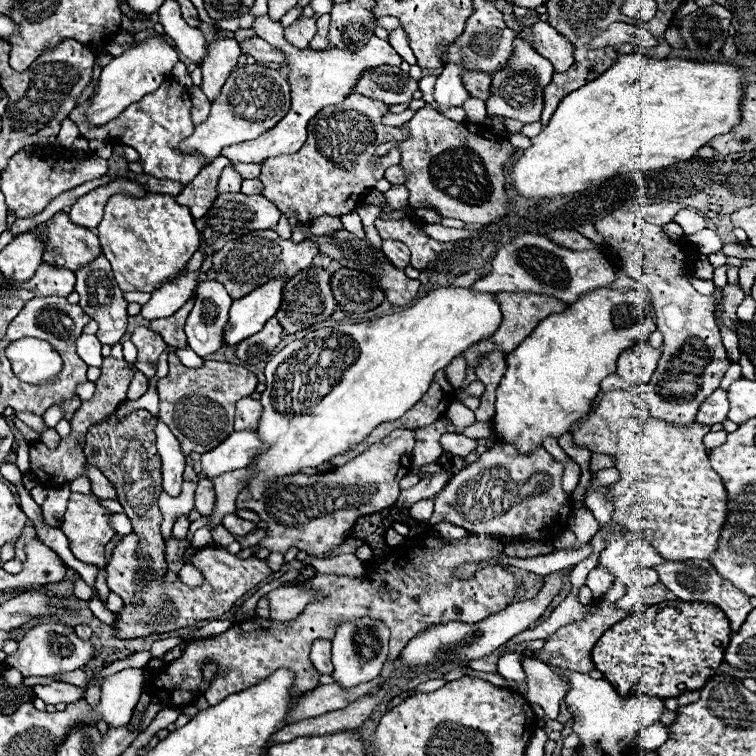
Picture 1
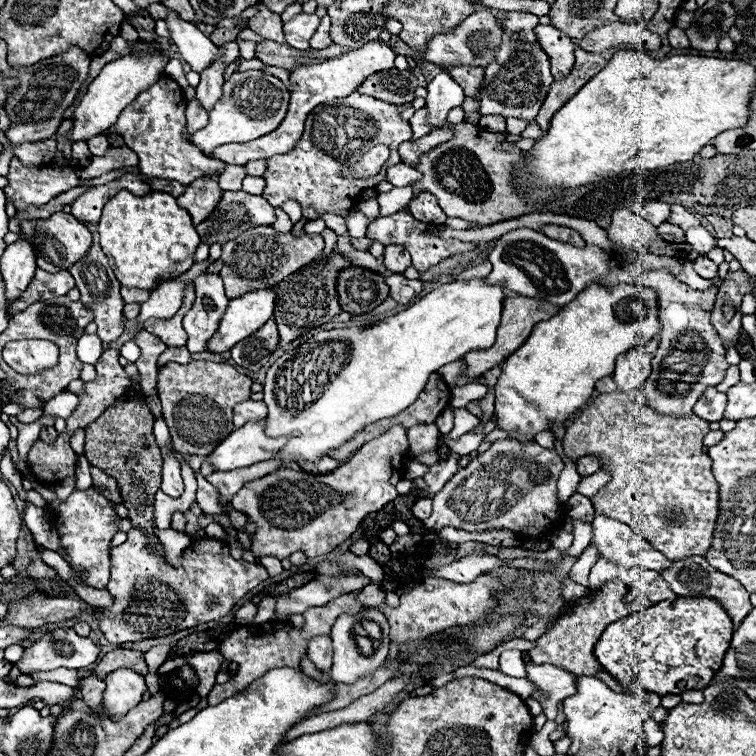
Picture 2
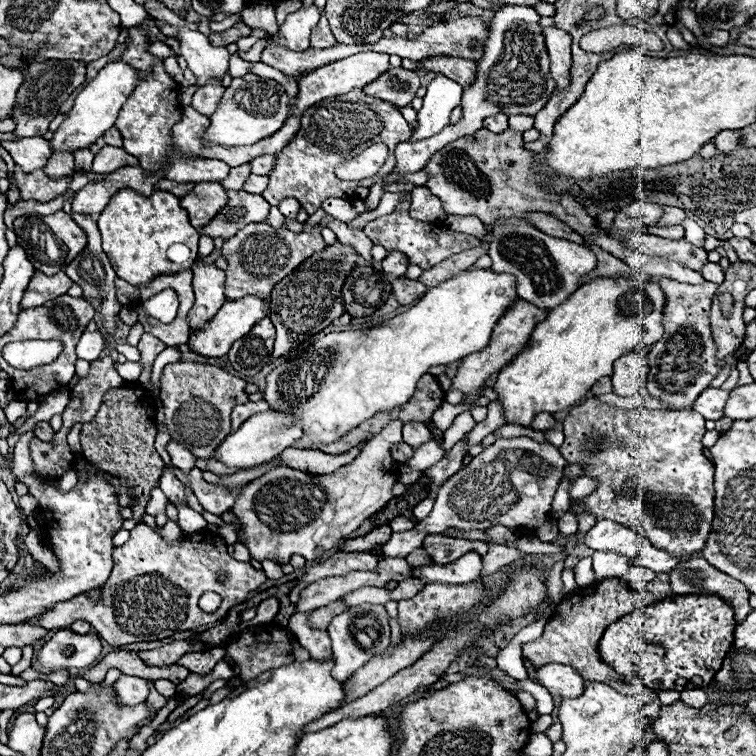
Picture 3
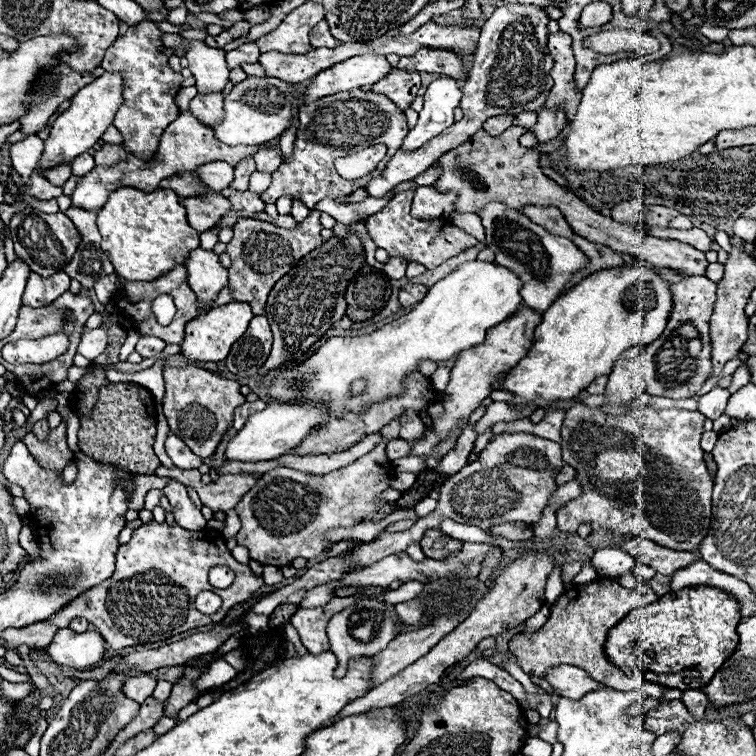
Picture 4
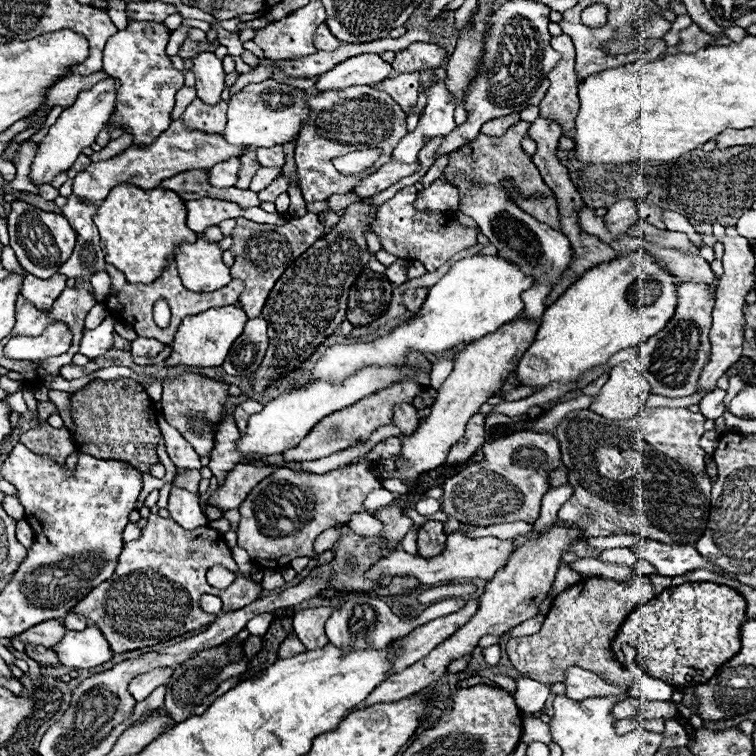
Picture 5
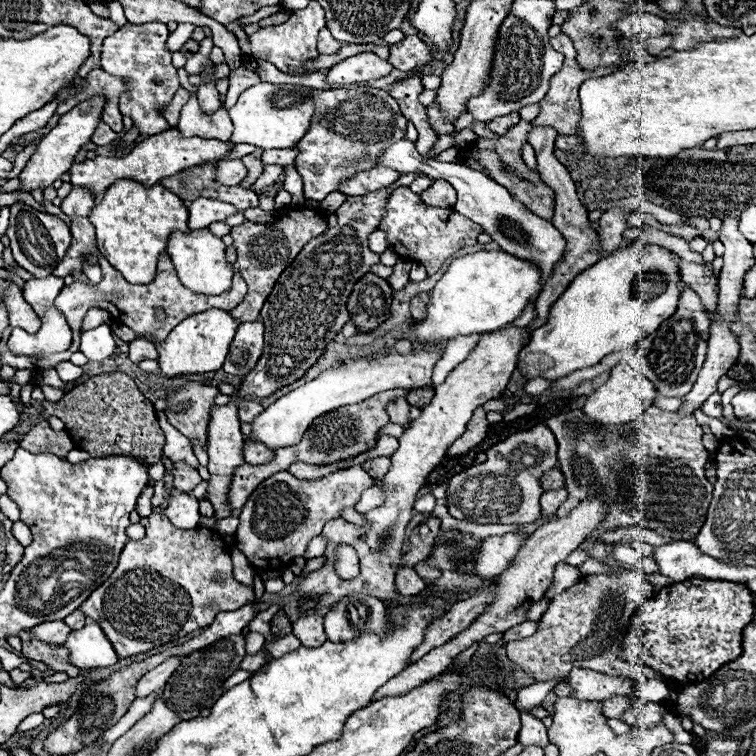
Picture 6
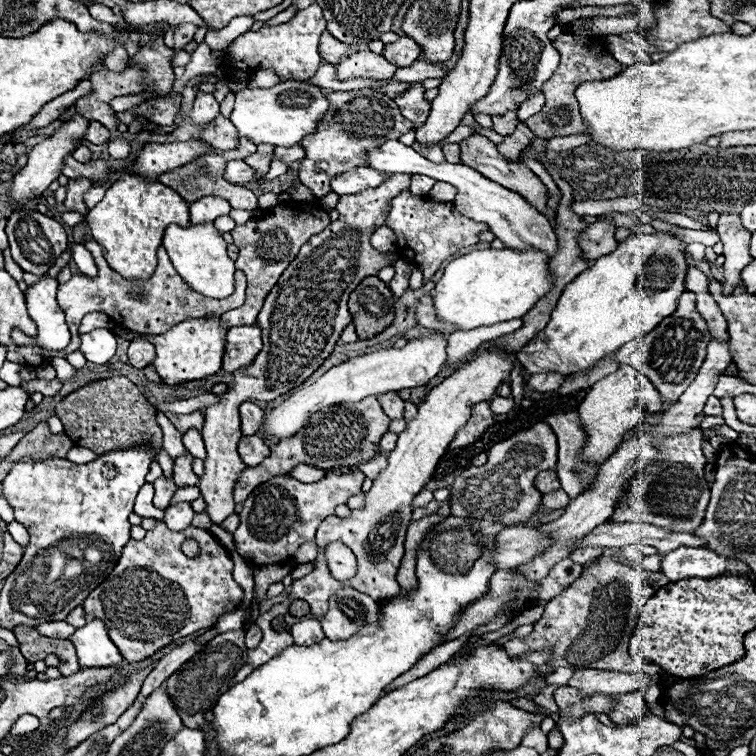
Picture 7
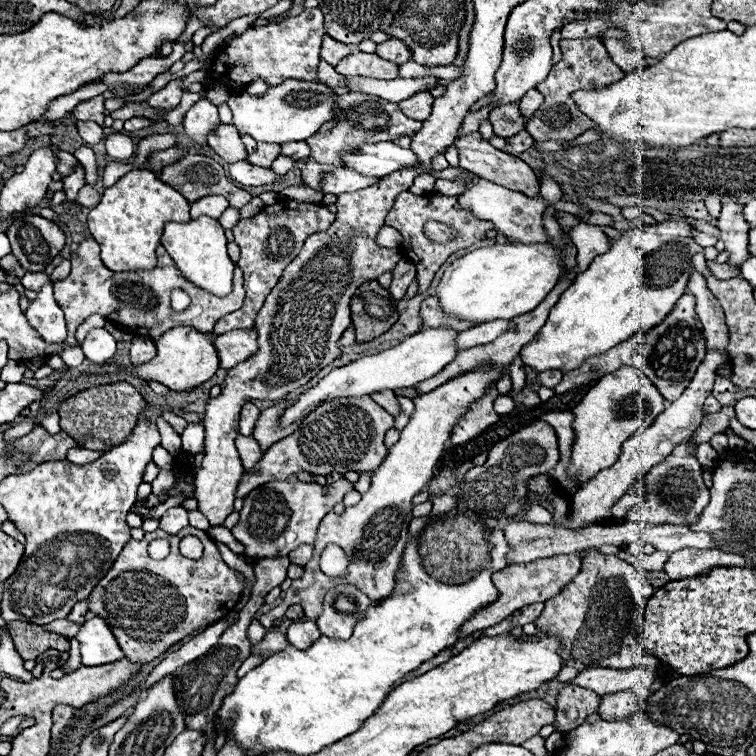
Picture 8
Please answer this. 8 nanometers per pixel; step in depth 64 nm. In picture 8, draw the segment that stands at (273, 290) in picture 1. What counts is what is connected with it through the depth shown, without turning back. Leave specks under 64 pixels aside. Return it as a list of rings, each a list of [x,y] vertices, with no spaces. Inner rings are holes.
[[[176,326],[164,332],[156,340],[156,358],[148,364],[136,366],[134,372],[144,380],[156,380],[170,390],[192,390],[194,386],[200,386],[208,378],[212,378],[218,370],[218,352],[214,346],[214,334],[200,332],[192,326]]]

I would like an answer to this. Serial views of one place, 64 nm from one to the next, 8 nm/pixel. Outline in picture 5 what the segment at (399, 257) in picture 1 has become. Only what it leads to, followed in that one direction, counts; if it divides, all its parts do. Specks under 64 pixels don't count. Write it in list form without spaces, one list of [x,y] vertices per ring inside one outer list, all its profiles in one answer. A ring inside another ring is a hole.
[[[398,258],[394,264],[390,264],[388,268],[386,268],[386,278],[390,280],[390,282],[394,282],[394,284],[402,284],[402,282],[406,282],[408,278],[406,278],[406,270],[408,270],[408,260],[402,260],[402,258]]]

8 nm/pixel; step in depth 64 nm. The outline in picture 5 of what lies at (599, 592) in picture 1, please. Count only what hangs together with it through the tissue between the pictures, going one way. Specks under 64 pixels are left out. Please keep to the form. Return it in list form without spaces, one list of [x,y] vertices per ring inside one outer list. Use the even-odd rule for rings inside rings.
[[[612,548],[612,550],[600,552],[598,560],[606,562],[606,564],[618,564],[618,566],[634,568],[636,562],[638,562],[638,556],[630,548]]]

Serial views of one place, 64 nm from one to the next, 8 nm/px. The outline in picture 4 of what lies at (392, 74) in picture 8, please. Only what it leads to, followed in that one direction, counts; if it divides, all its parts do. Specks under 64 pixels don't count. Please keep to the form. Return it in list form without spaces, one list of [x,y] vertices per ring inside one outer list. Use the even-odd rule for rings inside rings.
[[[382,54],[352,56],[344,62],[334,64],[332,68],[318,72],[306,86],[302,104],[310,104],[338,92],[348,92],[352,88],[372,86],[376,84],[376,80],[382,80],[382,76],[386,76],[390,70],[392,66]]]

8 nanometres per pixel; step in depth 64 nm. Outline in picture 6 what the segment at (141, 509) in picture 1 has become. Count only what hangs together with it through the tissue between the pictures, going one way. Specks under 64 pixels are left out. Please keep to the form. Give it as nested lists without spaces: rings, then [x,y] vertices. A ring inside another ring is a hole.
[[[122,372],[92,376],[88,382],[66,392],[58,403],[31,400],[31,405],[40,410],[46,418],[58,416],[68,426],[76,448],[86,450],[94,458],[106,456],[132,456],[144,464],[156,464],[162,458],[164,434],[158,426],[156,410],[150,400],[138,390],[134,380]]]

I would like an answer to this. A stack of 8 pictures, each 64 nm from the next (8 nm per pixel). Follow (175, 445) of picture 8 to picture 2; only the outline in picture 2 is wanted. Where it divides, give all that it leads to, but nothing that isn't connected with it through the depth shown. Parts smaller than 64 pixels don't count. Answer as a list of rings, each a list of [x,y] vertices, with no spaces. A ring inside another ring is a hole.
[[[178,454],[178,460],[181,464],[181,475],[185,484],[184,494],[180,498],[170,498],[170,496],[164,496],[164,492],[158,492],[156,494],[156,500],[154,500],[154,510],[156,510],[156,526],[158,530],[166,530],[172,522],[172,514],[174,512],[186,512],[190,510],[190,506],[196,499],[196,478],[194,478],[194,472],[192,468],[188,466],[188,460],[190,456],[182,456]]]

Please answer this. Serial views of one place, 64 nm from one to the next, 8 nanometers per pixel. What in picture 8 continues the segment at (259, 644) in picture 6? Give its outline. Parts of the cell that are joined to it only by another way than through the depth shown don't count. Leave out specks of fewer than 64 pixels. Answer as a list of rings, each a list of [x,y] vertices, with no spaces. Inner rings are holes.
[[[254,619],[248,627],[247,636],[252,645],[260,642],[266,634],[266,630],[260,625],[258,620]]]

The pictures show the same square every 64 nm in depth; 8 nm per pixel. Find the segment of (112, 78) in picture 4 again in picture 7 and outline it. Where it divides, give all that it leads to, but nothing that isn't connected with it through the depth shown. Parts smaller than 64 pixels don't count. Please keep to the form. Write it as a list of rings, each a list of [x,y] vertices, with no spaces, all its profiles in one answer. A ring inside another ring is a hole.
[[[74,114],[70,120],[62,122],[62,126],[44,142],[36,144],[30,154],[28,154],[28,164],[12,178],[12,186],[10,186],[10,196],[8,200],[10,202],[22,202],[22,198],[36,198],[40,196],[60,174],[62,174],[62,168],[64,168],[64,160],[76,150],[76,146],[84,140],[84,132],[88,130],[92,120],[80,116],[80,114]]]

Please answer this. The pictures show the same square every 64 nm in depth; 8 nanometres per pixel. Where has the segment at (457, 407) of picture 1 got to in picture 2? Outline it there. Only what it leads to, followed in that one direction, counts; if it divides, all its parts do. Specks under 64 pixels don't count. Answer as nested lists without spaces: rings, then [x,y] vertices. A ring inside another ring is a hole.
[[[452,408],[454,410],[454,428],[452,428],[452,432],[448,434],[450,438],[460,438],[462,434],[466,434],[466,432],[470,432],[476,424],[480,424],[480,420],[474,416],[474,414],[470,414],[466,408]]]

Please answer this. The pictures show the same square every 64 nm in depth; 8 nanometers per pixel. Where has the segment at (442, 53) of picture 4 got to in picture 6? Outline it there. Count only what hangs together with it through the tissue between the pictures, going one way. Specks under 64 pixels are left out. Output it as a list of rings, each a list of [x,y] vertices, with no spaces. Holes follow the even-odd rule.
[[[408,35],[401,42],[390,46],[388,62],[398,70],[412,72],[417,67],[430,64],[432,58],[434,52],[428,44],[424,44],[417,35]]]

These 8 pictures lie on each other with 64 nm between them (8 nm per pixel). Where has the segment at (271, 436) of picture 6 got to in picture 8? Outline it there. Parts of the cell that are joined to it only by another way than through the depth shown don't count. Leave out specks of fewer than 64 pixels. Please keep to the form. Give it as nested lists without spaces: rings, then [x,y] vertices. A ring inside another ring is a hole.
[[[502,244],[478,248],[454,260],[440,284],[438,302],[442,310],[460,320],[484,324],[492,320],[512,320],[530,312],[556,286],[560,276],[558,248],[550,244]],[[426,328],[410,338],[406,338],[400,346],[382,350],[378,354],[372,356],[362,356],[346,366],[334,368],[328,376],[324,376],[316,386],[308,388],[306,392],[302,392],[298,396],[298,400],[294,400],[280,416],[278,426],[280,428],[288,428],[292,426],[296,420],[300,420],[304,416],[304,412],[312,406],[320,406],[322,402],[330,402],[330,400],[338,400],[338,398],[360,398],[360,396],[368,396],[368,394],[376,394],[382,390],[396,390],[396,388],[412,388],[422,380],[432,378],[434,374],[438,374],[446,364],[450,364],[456,356],[456,330],[448,330],[448,328]]]

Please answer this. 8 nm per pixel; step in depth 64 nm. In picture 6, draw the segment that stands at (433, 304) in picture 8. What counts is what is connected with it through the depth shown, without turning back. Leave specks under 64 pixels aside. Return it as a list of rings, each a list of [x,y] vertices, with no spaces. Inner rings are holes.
[[[420,292],[410,300],[410,312],[416,322],[420,322],[426,316],[426,304],[428,304],[428,292]]]

